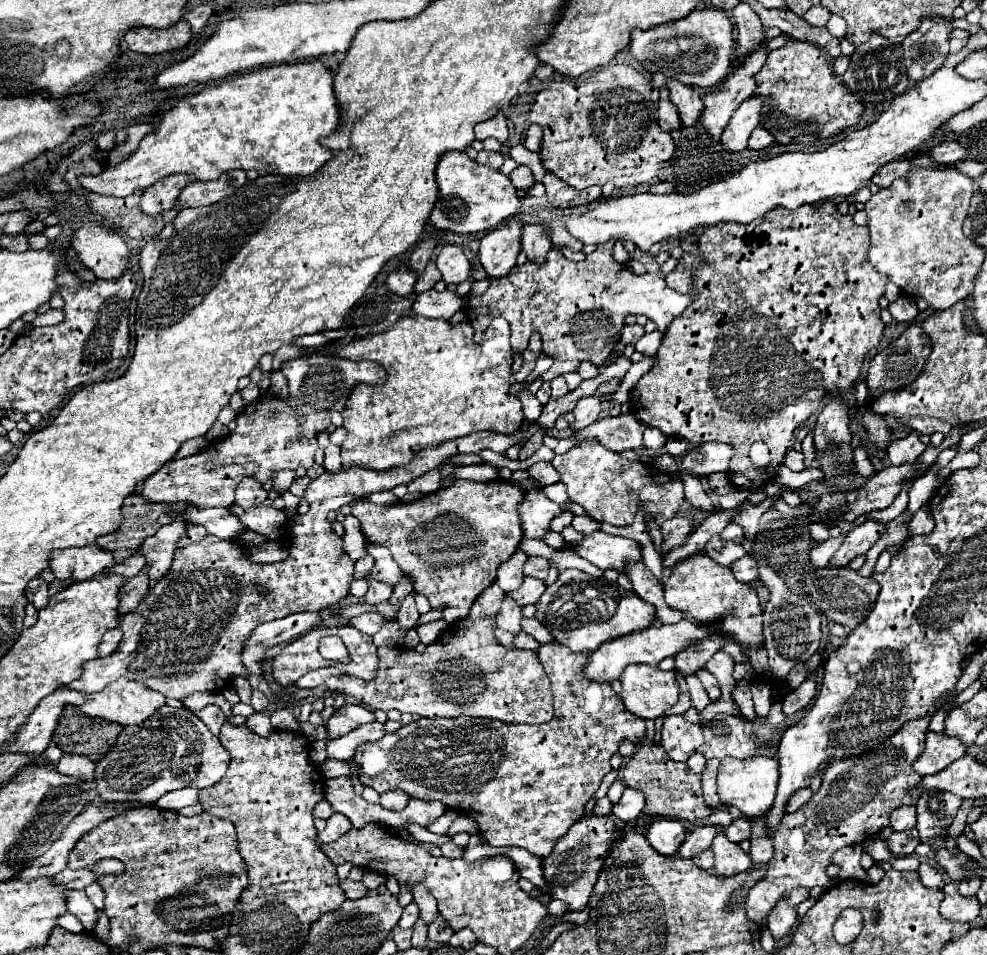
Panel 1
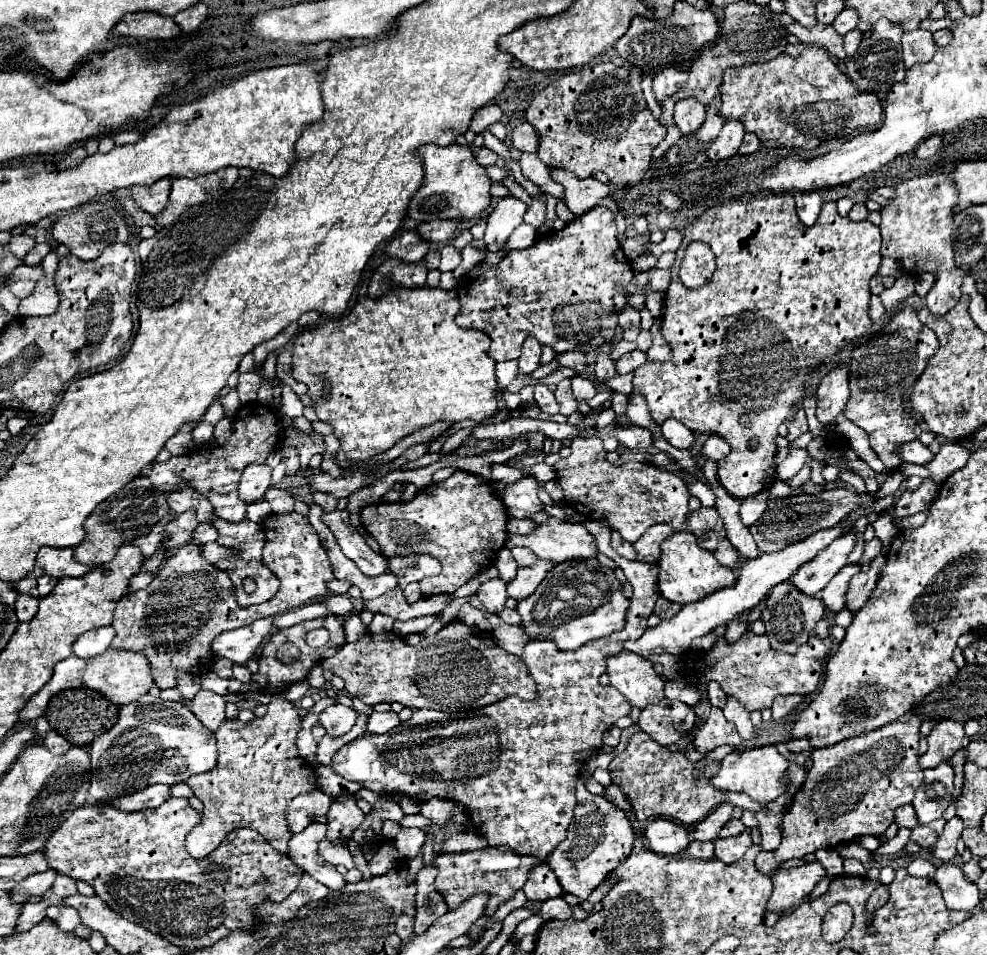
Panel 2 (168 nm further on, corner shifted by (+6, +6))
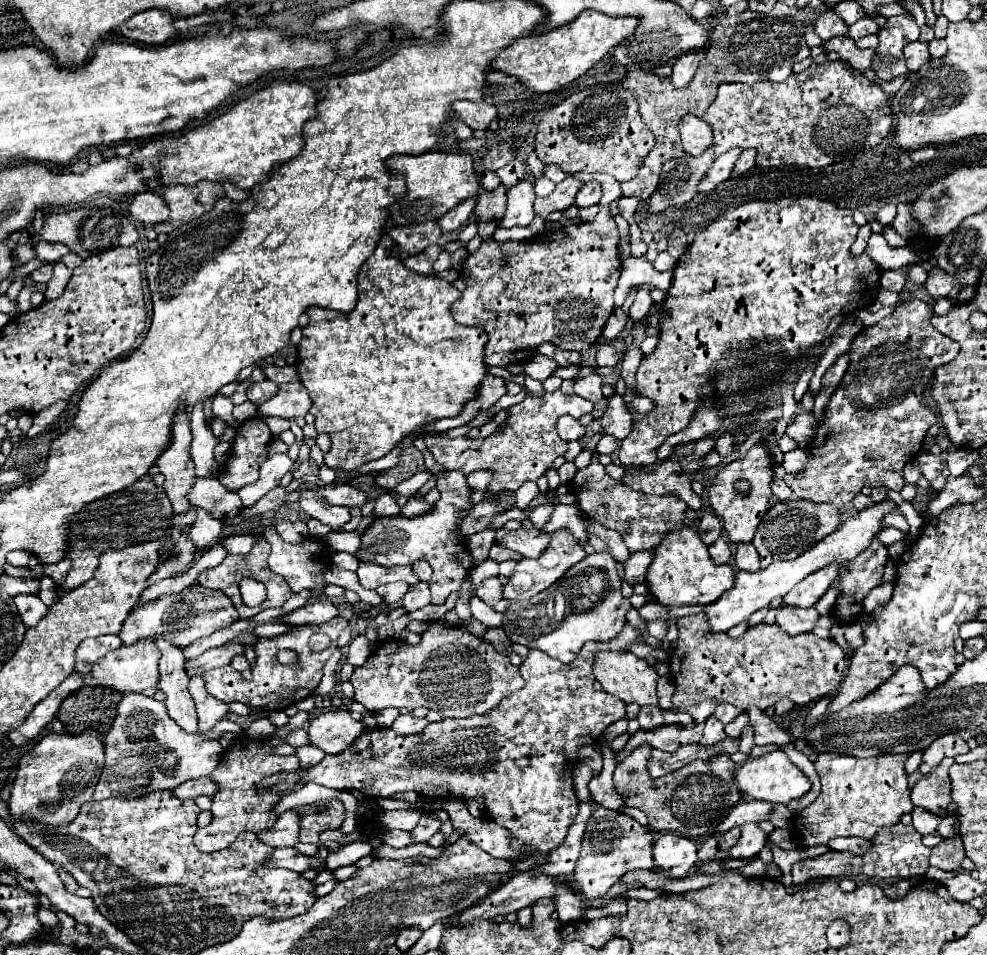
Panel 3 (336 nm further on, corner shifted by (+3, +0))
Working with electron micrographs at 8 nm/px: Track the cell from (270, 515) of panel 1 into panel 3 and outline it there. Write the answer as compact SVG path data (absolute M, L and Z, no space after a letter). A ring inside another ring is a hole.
M214 477L196 479L188 499L194 507L202 507L206 513L210 513L214 519L220 519L220 521L226 521L228 517L234 517L242 511L238 493L228 491Z

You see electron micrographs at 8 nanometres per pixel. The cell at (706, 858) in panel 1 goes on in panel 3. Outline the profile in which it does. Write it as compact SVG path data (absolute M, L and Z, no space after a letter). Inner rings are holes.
M709 836L705 839L702 846L697 850L697 855L700 861L711 860L718 851L718 842L713 836Z

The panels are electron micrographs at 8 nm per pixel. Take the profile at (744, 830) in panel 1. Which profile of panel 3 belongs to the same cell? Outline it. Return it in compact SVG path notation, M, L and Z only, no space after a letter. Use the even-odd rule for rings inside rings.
M734 827L734 829L730 829L728 833L720 835L720 839L718 839L718 847L726 851L726 849L730 849L730 845L734 845L734 843L738 841L738 837L740 837L740 829Z

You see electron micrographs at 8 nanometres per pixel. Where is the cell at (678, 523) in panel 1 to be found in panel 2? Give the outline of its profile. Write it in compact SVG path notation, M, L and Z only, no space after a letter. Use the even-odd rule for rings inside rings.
M653 525L651 529L647 529L647 533L643 533L643 537L633 545L637 551L637 561L643 563L655 563L661 555L661 543L673 533L673 529L669 525Z

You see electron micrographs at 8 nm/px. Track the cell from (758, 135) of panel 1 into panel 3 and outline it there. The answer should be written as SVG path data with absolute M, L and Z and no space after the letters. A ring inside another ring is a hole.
M746 149L746 151L742 151L740 159L736 161L736 167L734 167L732 175L738 177L738 175L746 173L750 167L754 167L754 159L756 159L756 151L754 151L754 149Z

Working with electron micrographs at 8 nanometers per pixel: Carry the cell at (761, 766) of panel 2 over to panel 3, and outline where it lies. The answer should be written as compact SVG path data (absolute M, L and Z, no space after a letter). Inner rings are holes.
M778 749L774 753L764 753L758 759L750 757L748 761L744 761L744 765L740 765L736 769L734 781L736 781L738 789L742 791L742 797L746 797L746 799L784 803L784 805L788 805L792 799L802 797L812 787L810 779L786 757L786 753L782 749Z

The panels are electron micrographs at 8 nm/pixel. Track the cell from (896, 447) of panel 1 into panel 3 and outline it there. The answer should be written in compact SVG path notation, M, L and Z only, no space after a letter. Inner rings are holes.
M922 451L922 453L918 453L916 455L916 463L920 465L920 471L922 471L922 475L932 483L938 475L940 475L940 471L942 471L942 457L940 455L932 455L932 453L928 453L928 451Z

